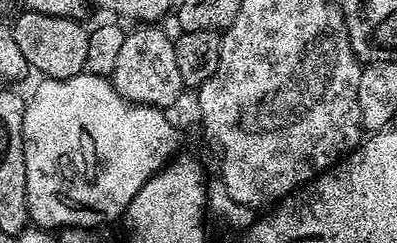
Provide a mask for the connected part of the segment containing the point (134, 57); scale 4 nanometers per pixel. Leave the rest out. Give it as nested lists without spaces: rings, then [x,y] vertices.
[[[142,25],[139,31],[131,30],[127,34],[116,60],[116,69],[112,69],[108,78],[114,84],[116,93],[120,93],[120,97],[128,102],[170,109],[184,94],[184,88],[180,81],[180,69],[176,69],[174,39],[166,36],[158,27],[161,26]]]

